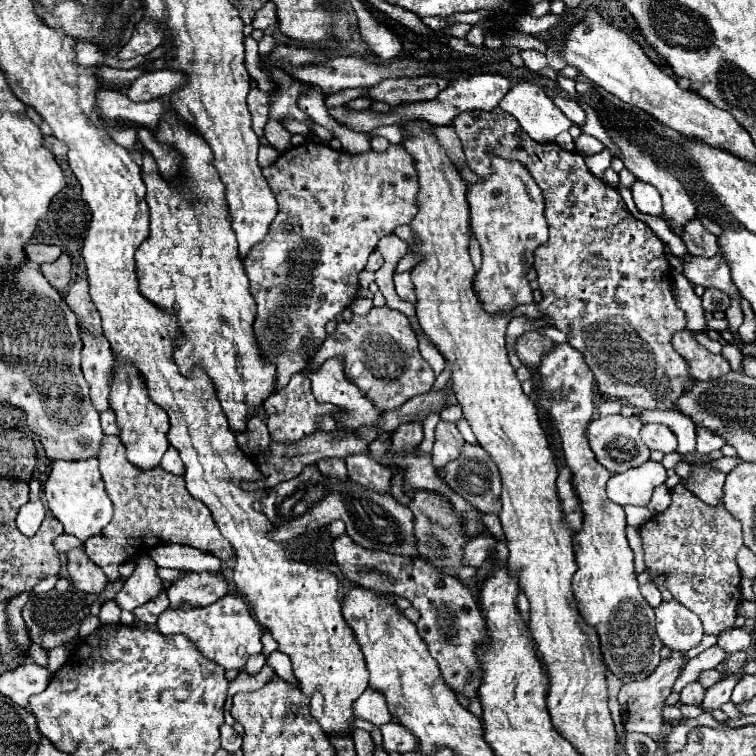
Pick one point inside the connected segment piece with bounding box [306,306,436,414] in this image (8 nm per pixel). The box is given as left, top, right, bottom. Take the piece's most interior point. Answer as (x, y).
(380, 351)

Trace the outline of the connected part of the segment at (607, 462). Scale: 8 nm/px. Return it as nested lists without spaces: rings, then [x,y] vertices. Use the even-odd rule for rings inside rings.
[[[620,414],[616,416],[606,416],[606,418],[596,418],[590,422],[586,436],[590,440],[590,446],[598,458],[598,462],[610,470],[610,474],[618,474],[624,472],[628,468],[640,466],[646,460],[650,460],[650,448],[640,440],[640,428],[642,422],[632,416],[632,418],[624,418]]]

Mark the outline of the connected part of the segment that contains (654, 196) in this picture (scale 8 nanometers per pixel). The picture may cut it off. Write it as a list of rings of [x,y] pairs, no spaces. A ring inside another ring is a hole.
[[[636,180],[630,190],[632,190],[634,204],[636,204],[636,208],[642,214],[664,216],[662,214],[662,198],[660,198],[660,192],[656,192],[656,188],[652,184],[644,184],[642,180]]]

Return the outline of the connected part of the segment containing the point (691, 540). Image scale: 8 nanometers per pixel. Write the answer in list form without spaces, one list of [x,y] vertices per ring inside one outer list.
[[[684,482],[676,484],[672,488],[672,504],[660,512],[654,514],[642,528],[642,546],[644,546],[644,562],[646,572],[650,578],[666,576],[664,586],[674,596],[676,602],[684,604],[688,610],[698,614],[698,618],[704,624],[704,634],[720,634],[728,628],[734,628],[736,622],[736,608],[742,601],[740,593],[741,575],[736,564],[736,552],[744,546],[742,544],[742,526],[740,522],[726,510],[726,506],[720,502],[716,506],[704,504],[696,494],[692,494]]]

